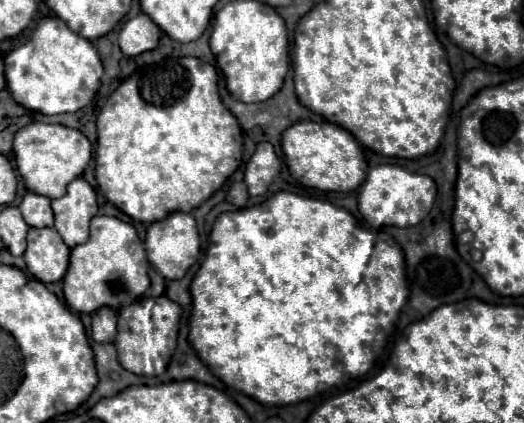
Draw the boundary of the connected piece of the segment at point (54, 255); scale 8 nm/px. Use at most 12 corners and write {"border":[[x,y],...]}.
{"border":[[29,229],[27,271],[63,279],[69,247],[55,229]]}

